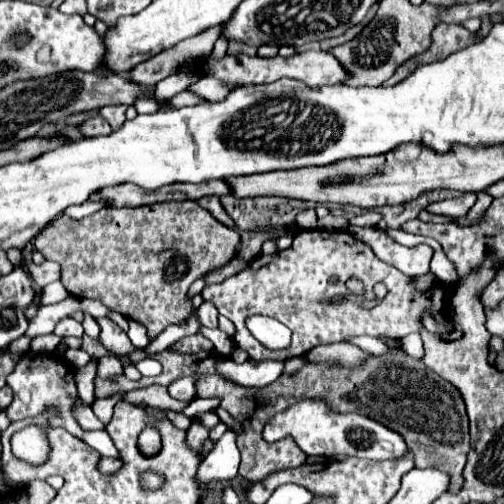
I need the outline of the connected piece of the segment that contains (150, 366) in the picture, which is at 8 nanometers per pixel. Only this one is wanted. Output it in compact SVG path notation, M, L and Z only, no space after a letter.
M150 356L144 358L144 360L140 360L140 362L134 362L134 366L138 368L138 372L142 376L158 376L162 372L160 362L156 358L150 358Z

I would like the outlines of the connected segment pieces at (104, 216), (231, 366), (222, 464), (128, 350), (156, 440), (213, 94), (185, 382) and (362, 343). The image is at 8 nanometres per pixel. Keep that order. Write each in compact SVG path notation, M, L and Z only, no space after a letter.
M172 200L138 208L106 206L82 220L72 220L62 214L52 220L34 242L36 250L42 252L46 260L54 260L62 266L60 282L72 296L100 300L106 308L140 322L146 328L150 340L156 340L156 336L172 324L186 324L194 312L192 300L188 298L192 282L202 278L206 272L228 264L234 258L238 244L240 234L220 224L194 200Z
M224 358L216 364L216 374L246 388L264 388L270 382L274 382L282 374L284 362L280 360L262 360L262 362L244 362L236 364L230 358Z
M226 430L226 434L216 442L212 452L204 458L204 462L198 468L200 486L206 488L210 482L216 480L232 480L238 474L240 460L236 434Z
M98 318L96 322L98 322L100 330L102 330L100 332L100 342L108 352L112 352L118 358L126 358L136 350L136 346L130 342L126 332L120 326L116 326L112 320Z
M152 424L146 426L138 436L138 448L140 448L140 452L146 454L146 456L152 456L152 454L156 454L161 447L162 442L158 428L152 426Z
M208 74L208 76L202 76L190 90L204 96L210 102L218 102L218 100L224 100L234 88L230 88L226 82Z
M198 374L194 376L182 376L178 380L174 380L170 386L168 386L168 394L176 400L182 400L182 402L192 402L196 398L196 382L200 380Z
M360 336L358 340L350 340L352 344L356 344L356 346L360 346L362 350L368 350L370 354L374 354L374 356L380 356L382 352L386 354L388 352L388 346L384 344L384 342L380 342L380 338L366 338L366 336Z

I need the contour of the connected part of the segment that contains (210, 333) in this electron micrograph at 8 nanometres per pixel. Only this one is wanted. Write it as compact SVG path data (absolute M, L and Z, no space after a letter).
M200 326L198 334L202 334L202 336L211 340L216 352L223 356L231 355L232 351L234 350L234 340L223 331L220 331L219 329L210 329L204 326Z

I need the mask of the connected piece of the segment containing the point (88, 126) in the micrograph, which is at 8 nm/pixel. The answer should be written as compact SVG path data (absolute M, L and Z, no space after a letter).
M100 116L88 118L80 128L82 128L82 134L84 136L104 136L104 134L110 134L112 132L110 124L104 118L100 118Z

